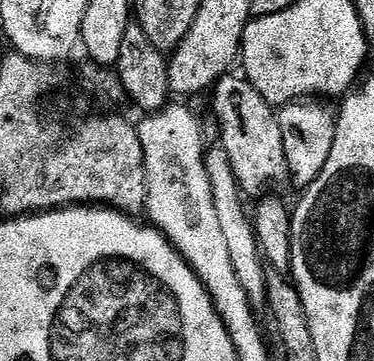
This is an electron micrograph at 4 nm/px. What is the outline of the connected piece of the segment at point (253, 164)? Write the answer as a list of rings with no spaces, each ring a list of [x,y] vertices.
[[[228,73],[215,84],[215,115],[223,128],[219,131],[221,149],[229,157],[229,165],[244,188],[255,187],[259,179],[263,183],[271,183],[276,179],[279,183],[287,183],[287,161],[285,145],[281,141],[281,129],[278,118],[273,114],[272,104],[266,103],[253,89],[246,77]]]

